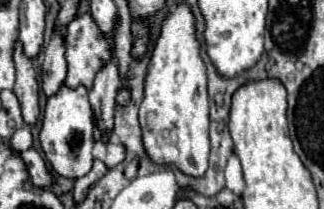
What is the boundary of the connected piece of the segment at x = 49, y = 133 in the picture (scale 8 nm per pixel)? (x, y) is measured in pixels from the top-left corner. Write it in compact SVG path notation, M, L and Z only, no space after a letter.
M66 84L48 98L44 108L44 120L40 130L40 144L52 170L64 178L80 178L92 168L92 108L88 102L88 90L84 86L68 88Z

